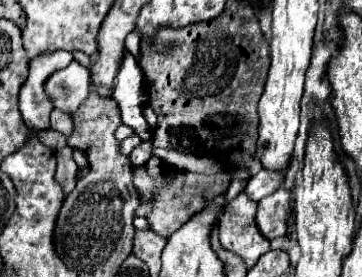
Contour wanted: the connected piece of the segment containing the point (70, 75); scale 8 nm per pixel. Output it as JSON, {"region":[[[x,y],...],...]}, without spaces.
{"region":[[[72,62],[48,78],[46,92],[54,100],[54,108],[72,114],[90,94],[90,70]]]}

